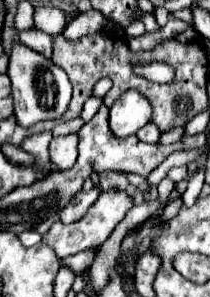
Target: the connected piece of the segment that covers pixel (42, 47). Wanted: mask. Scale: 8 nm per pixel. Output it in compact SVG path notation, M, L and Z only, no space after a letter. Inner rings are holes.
M37 28L19 32L19 40L25 46L29 46L29 48L37 50L39 54L43 54L45 58L51 58L51 54L53 54L53 38L49 34L45 34L45 32L37 30Z

